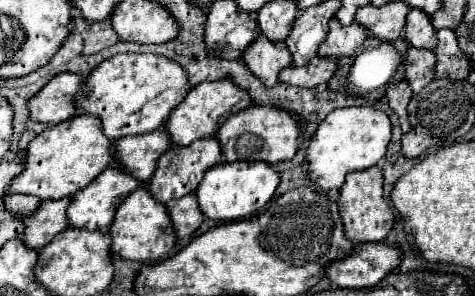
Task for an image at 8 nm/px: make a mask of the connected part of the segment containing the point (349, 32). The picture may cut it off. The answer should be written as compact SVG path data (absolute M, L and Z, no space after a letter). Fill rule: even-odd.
M337 18L329 22L329 34L327 40L319 46L319 56L331 56L331 58L341 58L341 56L351 56L359 44L367 38L367 28L353 22L349 26L341 26Z

